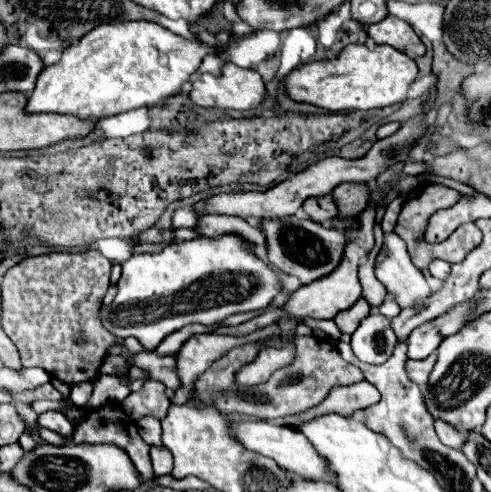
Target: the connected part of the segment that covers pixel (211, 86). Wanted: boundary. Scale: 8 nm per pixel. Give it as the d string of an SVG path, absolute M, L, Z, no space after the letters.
M224 63L220 77L214 77L212 73L200 73L192 79L192 91L190 91L192 103L200 107L222 107L222 109L234 109L234 111L250 111L262 105L266 99L266 85L262 77L252 69L242 69L234 63Z

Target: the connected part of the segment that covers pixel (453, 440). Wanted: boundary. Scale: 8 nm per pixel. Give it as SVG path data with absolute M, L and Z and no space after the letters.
M434 421L434 427L436 427L440 441L452 449L460 449L462 443L466 441L466 433L460 433L458 429L446 425L446 421Z

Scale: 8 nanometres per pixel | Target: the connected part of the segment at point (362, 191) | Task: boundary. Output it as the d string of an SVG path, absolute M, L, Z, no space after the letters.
M340 183L334 191L334 203L338 207L336 219L352 219L360 213L360 209L366 207L368 203L368 193L370 187L364 183Z

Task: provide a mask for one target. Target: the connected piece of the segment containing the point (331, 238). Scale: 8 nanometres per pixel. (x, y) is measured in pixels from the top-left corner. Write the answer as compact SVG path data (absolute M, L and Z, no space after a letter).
M294 215L284 219L260 219L260 231L266 235L266 257L282 273L298 275L302 283L310 283L318 277L328 275L340 261L346 245L342 229L316 223L312 219L298 219Z

